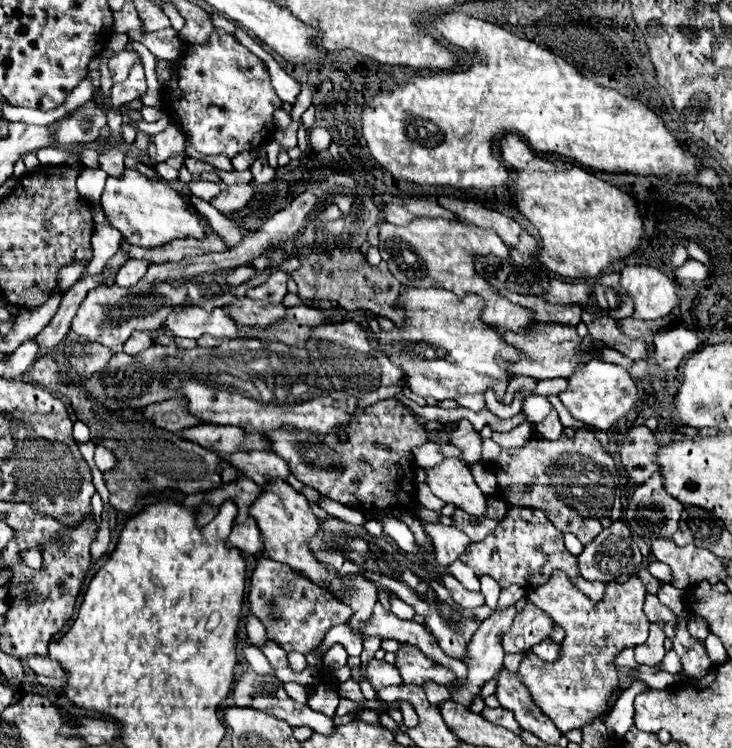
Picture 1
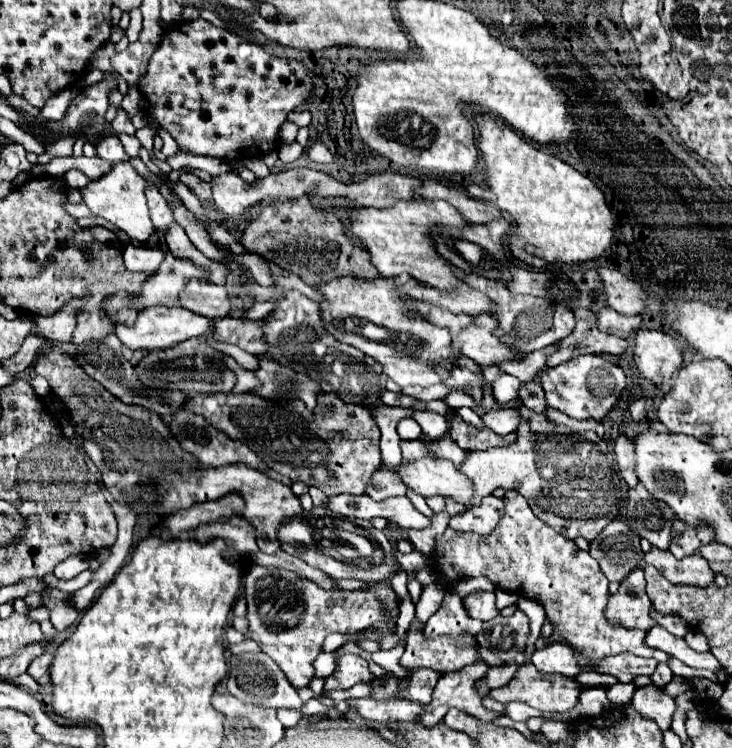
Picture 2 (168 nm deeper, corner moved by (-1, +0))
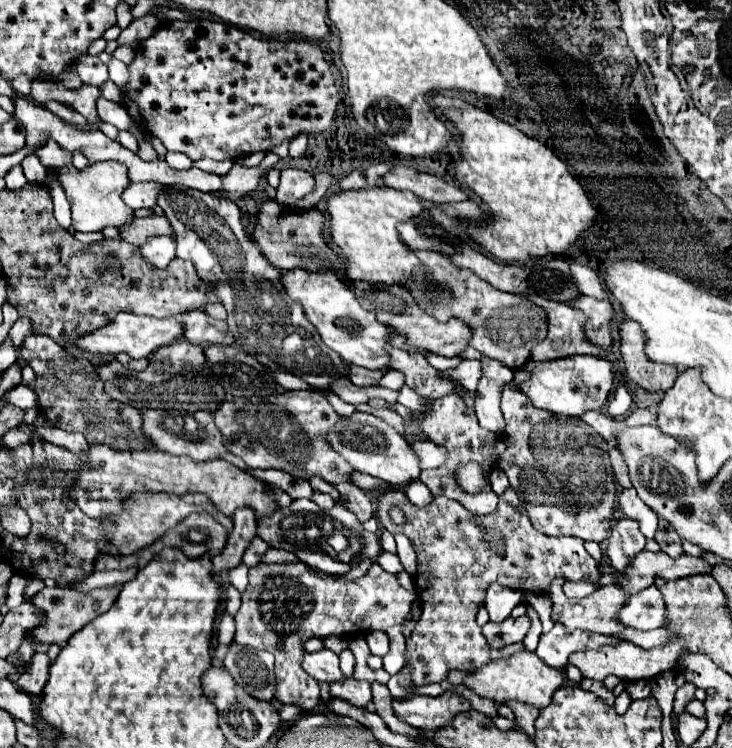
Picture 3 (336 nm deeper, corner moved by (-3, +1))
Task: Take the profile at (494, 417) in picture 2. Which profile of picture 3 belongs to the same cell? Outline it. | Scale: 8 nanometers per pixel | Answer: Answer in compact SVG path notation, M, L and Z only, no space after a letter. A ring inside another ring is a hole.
M491 358L481 360L481 380L475 390L475 412L477 420L483 428L503 434L505 420L499 408L503 386L513 385L514 370L503 366L501 362L495 362Z

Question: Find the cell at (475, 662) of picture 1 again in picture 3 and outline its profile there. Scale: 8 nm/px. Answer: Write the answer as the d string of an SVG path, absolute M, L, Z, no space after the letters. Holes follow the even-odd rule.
M451 692L441 694L437 698L407 696L403 700L393 700L395 716L411 726L425 730L425 732L447 726L447 722L451 722L457 714L469 712L469 710L471 710L469 700L455 696ZM395 706L399 706L399 710L395 710Z

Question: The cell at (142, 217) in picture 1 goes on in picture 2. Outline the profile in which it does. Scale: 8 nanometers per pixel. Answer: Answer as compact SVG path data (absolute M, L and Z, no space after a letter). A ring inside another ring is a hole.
M115 163L109 173L105 173L99 181L91 181L85 189L81 189L81 193L85 205L91 209L93 215L111 221L135 241L147 241L153 235L155 227L149 217L145 187L147 181L129 163Z

